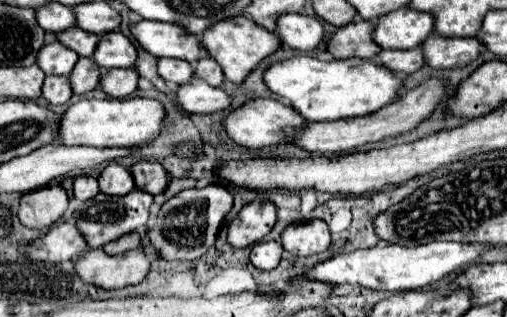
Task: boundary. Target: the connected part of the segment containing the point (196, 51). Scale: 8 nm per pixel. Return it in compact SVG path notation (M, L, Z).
M139 20L139 22L131 22L129 30L133 38L139 42L139 46L157 58L169 56L187 62L201 58L199 40L193 34L183 32L183 28L175 24L157 22L157 20Z

